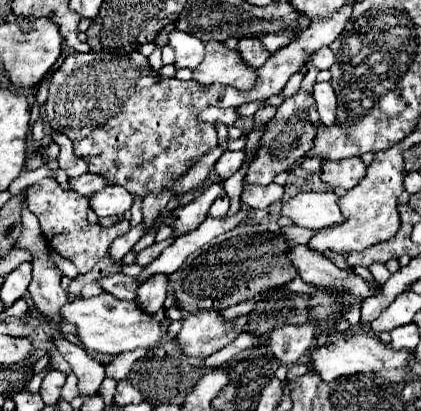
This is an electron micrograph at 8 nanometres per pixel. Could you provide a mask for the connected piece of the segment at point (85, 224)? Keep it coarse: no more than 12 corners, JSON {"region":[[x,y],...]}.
{"region":[[53,176],[27,206],[51,248],[87,274],[129,230],[87,220],[87,198]]}

